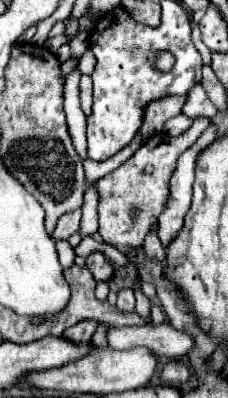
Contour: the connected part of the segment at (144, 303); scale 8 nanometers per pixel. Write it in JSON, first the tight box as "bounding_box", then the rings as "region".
{"bounding_box":[134,283,152,319],"region":[[[138,283],[138,287],[134,289],[134,293],[136,293],[136,313],[138,313],[140,317],[150,319],[150,309],[152,309],[152,303],[150,303],[150,299],[142,293],[140,283]]]}

